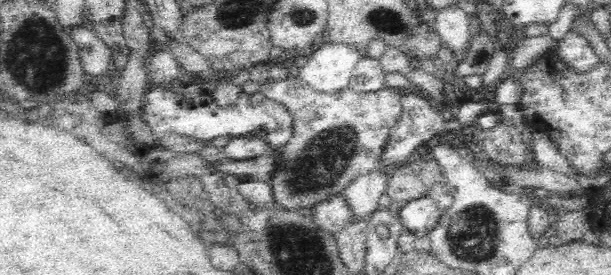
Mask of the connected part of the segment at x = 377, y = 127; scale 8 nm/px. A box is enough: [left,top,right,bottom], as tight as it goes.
[260,75,403,210]

